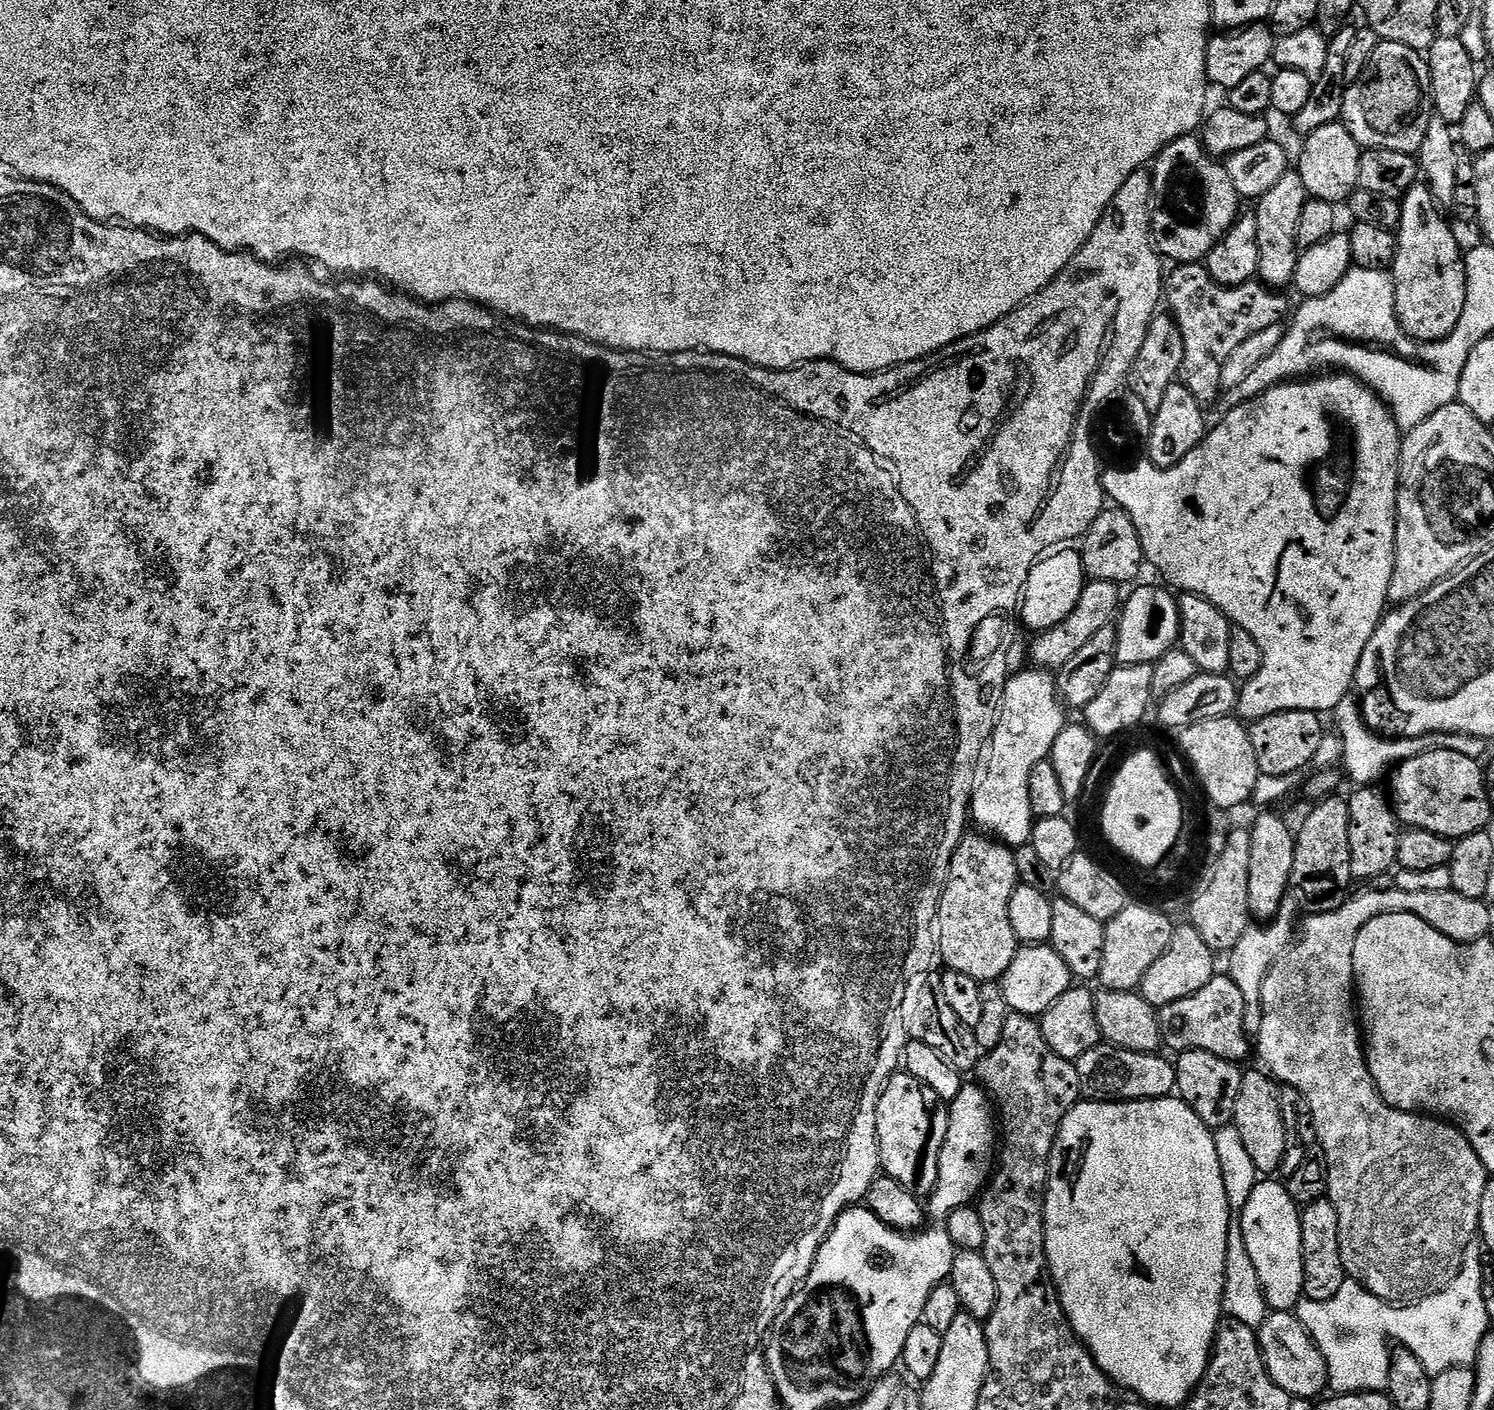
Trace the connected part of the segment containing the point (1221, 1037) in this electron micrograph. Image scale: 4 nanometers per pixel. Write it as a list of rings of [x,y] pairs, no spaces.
[[[1227,974],[1213,976],[1206,986],[1202,986],[1202,990],[1198,990],[1198,994],[1159,1009],[1158,1017],[1163,1047],[1169,1048],[1169,1053],[1206,1050],[1233,1062],[1244,1062],[1248,1056],[1250,1037],[1244,1025],[1246,1002],[1242,998],[1242,990],[1234,986]]]

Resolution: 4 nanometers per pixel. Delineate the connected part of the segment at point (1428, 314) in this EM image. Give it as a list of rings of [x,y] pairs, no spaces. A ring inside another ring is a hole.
[[[1417,182],[1400,201],[1402,218],[1396,233],[1396,257],[1390,269],[1392,281],[1396,284],[1396,317],[1400,329],[1411,340],[1422,344],[1433,344],[1436,340],[1445,340],[1458,326],[1458,318],[1462,318],[1462,310],[1466,306],[1466,286],[1468,285],[1468,270],[1466,256],[1460,253],[1460,244],[1443,216],[1442,205],[1434,198],[1427,184]]]

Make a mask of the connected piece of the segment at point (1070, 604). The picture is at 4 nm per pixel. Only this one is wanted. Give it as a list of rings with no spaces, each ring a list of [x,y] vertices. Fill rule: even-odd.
[[[1076,546],[1051,548],[1049,552],[1037,556],[1030,570],[1018,616],[1024,619],[1026,627],[1036,628],[1032,630],[1053,628],[1058,626],[1058,622],[1070,618],[1070,610],[1078,606],[1078,598],[1082,598],[1085,590],[1086,577],[1080,548]]]

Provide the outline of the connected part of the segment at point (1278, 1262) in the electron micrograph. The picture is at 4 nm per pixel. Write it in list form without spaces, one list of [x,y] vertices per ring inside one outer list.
[[[1264,1178],[1254,1186],[1246,1210],[1238,1214],[1242,1242],[1246,1242],[1250,1262],[1258,1270],[1258,1282],[1262,1282],[1264,1297],[1273,1312],[1292,1312],[1304,1295],[1301,1211],[1301,1205],[1290,1198],[1287,1187],[1279,1179]]]

